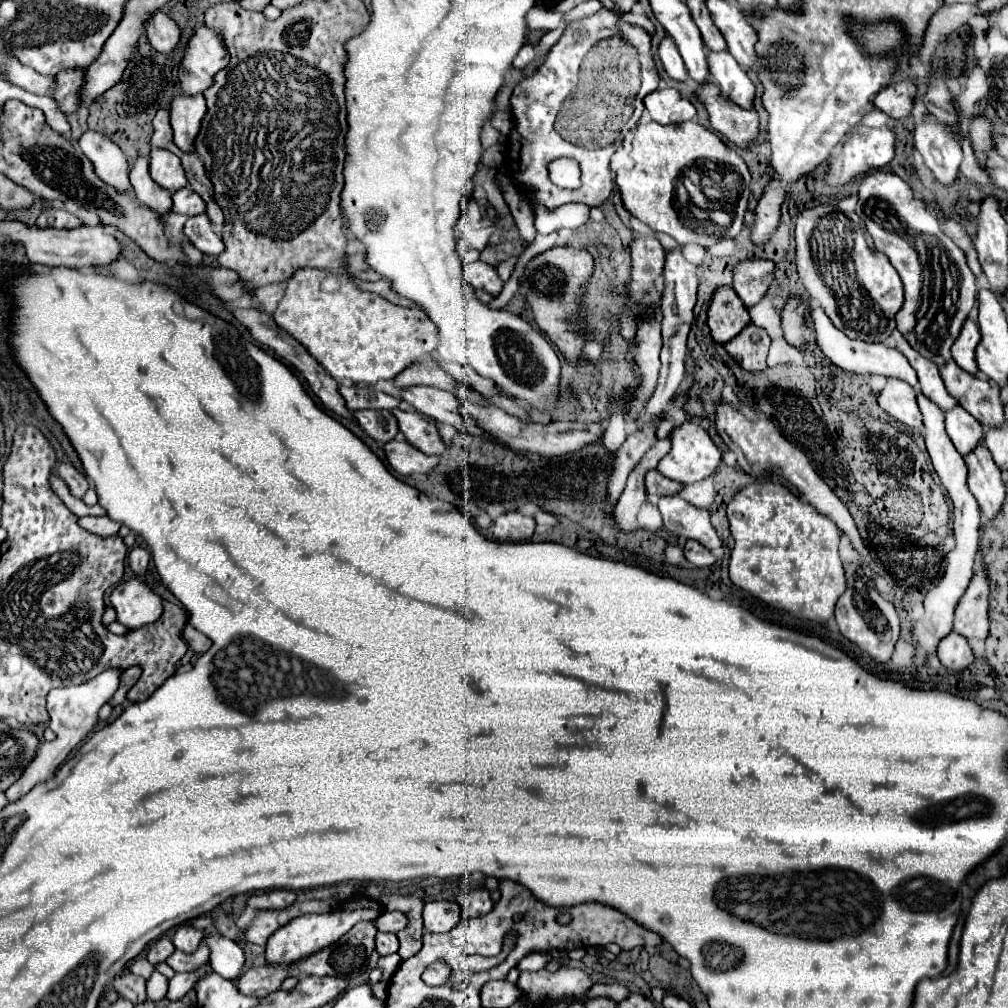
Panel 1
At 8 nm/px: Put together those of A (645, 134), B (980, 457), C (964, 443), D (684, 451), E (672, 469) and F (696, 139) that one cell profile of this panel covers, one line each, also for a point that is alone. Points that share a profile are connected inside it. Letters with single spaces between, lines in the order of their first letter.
A F
B
C
D E

